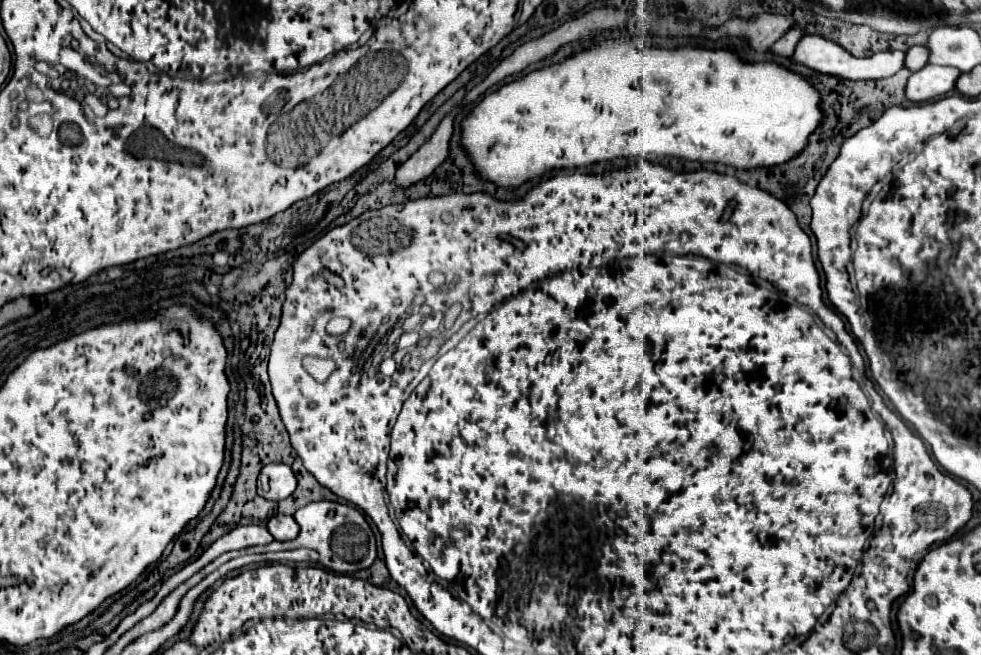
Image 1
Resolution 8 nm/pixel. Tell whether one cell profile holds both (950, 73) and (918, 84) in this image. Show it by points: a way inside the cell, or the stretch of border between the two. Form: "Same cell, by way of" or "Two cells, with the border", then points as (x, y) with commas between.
Same cell, by way of (934, 73)

